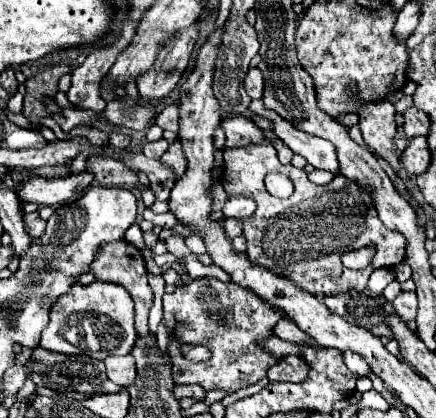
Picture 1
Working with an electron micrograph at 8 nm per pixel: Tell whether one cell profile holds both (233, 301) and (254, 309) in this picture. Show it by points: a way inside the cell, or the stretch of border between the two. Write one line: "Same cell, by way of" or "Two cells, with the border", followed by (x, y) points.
Same cell, by way of (247, 295)

